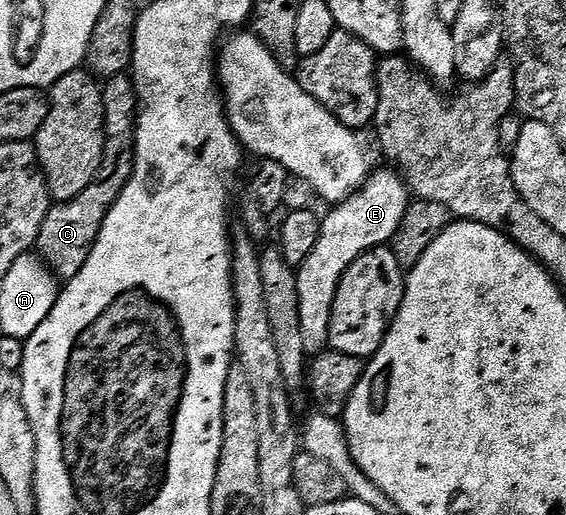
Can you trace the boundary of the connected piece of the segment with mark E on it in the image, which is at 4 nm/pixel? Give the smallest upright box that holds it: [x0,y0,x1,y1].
[298,168,410,354]

